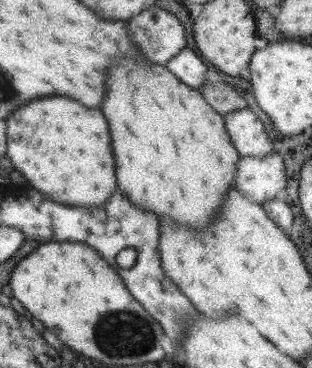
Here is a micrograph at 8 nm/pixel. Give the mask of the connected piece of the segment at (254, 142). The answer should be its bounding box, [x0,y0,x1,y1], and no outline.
[223,108,272,157]

